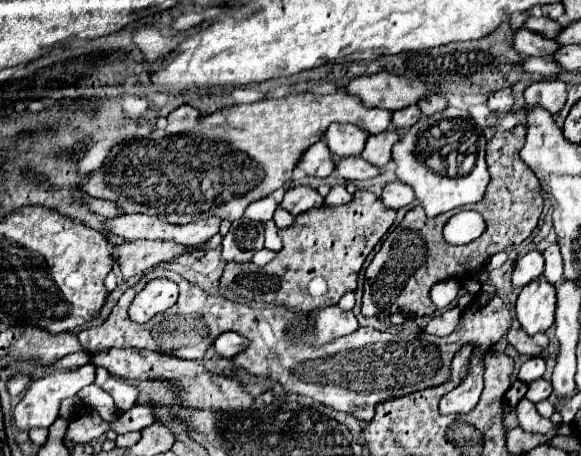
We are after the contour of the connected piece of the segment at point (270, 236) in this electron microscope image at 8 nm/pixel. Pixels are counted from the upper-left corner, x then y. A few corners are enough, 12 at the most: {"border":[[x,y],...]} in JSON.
{"border":[[273,220],[265,222],[265,248],[283,248]]}

